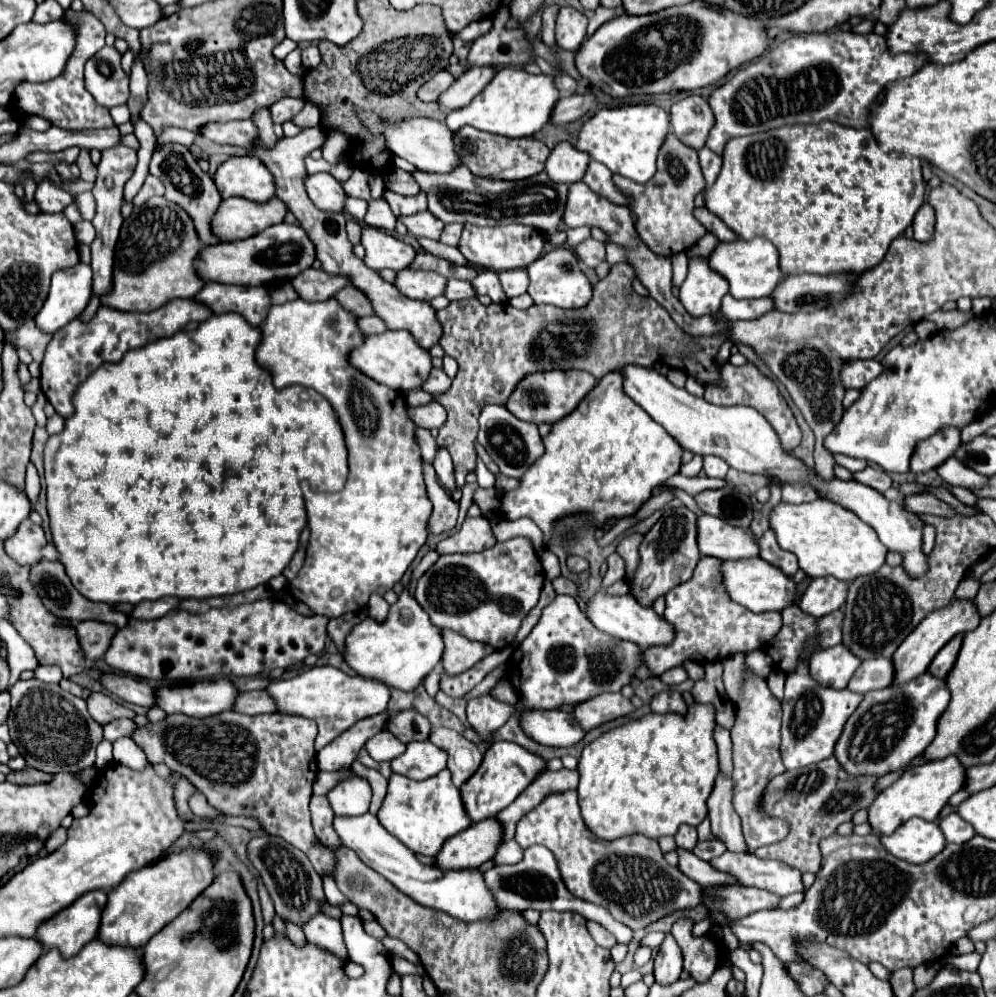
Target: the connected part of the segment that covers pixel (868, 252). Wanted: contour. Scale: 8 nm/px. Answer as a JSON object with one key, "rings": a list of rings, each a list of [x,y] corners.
{"rings":[[[821,121],[817,125],[787,125],[763,133],[755,133],[749,137],[735,137],[725,145],[723,151],[723,169],[713,183],[713,187],[705,193],[705,207],[717,215],[739,239],[753,239],[753,237],[765,237],[771,239],[771,243],[779,251],[779,269],[785,275],[797,275],[797,273],[813,273],[813,275],[859,275],[875,265],[879,265],[887,253],[889,243],[899,237],[911,223],[919,207],[923,205],[925,195],[925,183],[921,175],[921,161],[911,155],[895,155],[895,153],[881,153],[871,131],[869,129],[849,129],[833,121]]]}

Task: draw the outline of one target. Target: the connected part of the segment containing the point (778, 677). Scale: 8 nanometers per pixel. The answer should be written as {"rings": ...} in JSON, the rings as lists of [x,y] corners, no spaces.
{"rings":[[[773,671],[769,677],[767,677],[767,685],[771,689],[771,693],[781,701],[783,699],[783,685],[785,685],[785,675],[781,671]]]}

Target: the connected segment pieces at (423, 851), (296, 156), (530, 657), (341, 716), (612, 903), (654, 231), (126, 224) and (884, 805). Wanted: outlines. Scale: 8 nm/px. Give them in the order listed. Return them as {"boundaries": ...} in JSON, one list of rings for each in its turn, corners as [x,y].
{"boundaries":[[[[447,769],[427,781],[413,781],[403,779],[401,775],[391,775],[387,797],[377,813],[377,819],[391,835],[405,843],[413,853],[427,857],[435,857],[449,837],[457,835],[459,831],[471,825],[461,793],[451,783],[451,773]]],[[[313,127],[309,131],[305,129],[297,137],[279,139],[275,149],[271,149],[271,151],[265,151],[265,149],[261,149],[261,145],[257,145],[253,153],[259,159],[263,159],[265,167],[271,171],[273,181],[275,181],[275,195],[287,203],[289,211],[299,219],[301,227],[307,231],[307,235],[315,243],[317,259],[321,261],[321,269],[327,271],[329,275],[347,277],[353,287],[357,287],[361,293],[365,293],[365,297],[369,299],[375,315],[385,321],[387,329],[409,331],[423,349],[429,349],[429,347],[437,345],[439,343],[439,333],[443,333],[443,331],[439,327],[439,321],[435,319],[435,309],[427,301],[413,301],[413,299],[407,299],[407,297],[399,295],[399,291],[395,291],[395,287],[391,283],[383,281],[361,259],[357,259],[355,253],[353,253],[353,245],[351,245],[351,241],[347,239],[347,233],[345,233],[345,215],[339,213],[339,211],[337,213],[335,211],[321,211],[319,207],[315,207],[311,203],[311,199],[307,199],[307,193],[303,191],[303,175],[307,175],[303,159],[313,149],[321,147],[325,143],[325,137],[327,135],[321,127]]],[[[557,595],[543,609],[543,615],[539,623],[533,627],[533,631],[511,655],[507,667],[509,667],[507,679],[523,703],[523,709],[517,711],[521,715],[523,711],[533,711],[533,709],[559,709],[561,705],[577,705],[603,693],[619,693],[625,685],[633,683],[635,671],[641,667],[641,649],[631,641],[615,639],[599,631],[579,609],[573,597]]],[[[331,665],[311,667],[303,675],[297,675],[287,681],[271,683],[267,691],[277,701],[277,707],[281,713],[303,715],[307,719],[317,721],[321,731],[321,737],[317,737],[317,751],[321,751],[327,743],[331,743],[337,735],[347,731],[359,719],[385,713],[389,697],[391,697],[391,689],[383,681],[361,677],[361,675],[351,677]]],[[[577,791],[549,795],[517,823],[515,841],[523,849],[543,845],[553,851],[567,889],[579,899],[605,907],[619,923],[633,931],[645,929],[649,923],[655,923],[673,911],[693,909],[705,903],[703,887],[683,875],[677,867],[671,867],[657,841],[647,839],[645,835],[629,835],[611,843],[595,839],[595,835],[583,827]]],[[[673,131],[667,133],[661,149],[659,149],[659,161],[657,161],[657,173],[647,183],[635,183],[631,179],[625,179],[621,175],[613,175],[613,183],[617,187],[623,187],[627,195],[635,199],[635,207],[631,207],[633,215],[637,217],[635,227],[643,239],[643,243],[655,253],[655,255],[675,255],[681,251],[687,251],[693,247],[707,231],[705,227],[693,219],[693,199],[699,191],[705,189],[705,179],[699,167],[697,151],[683,145]]],[[[151,197],[123,221],[115,249],[115,287],[101,297],[101,303],[119,311],[149,313],[173,299],[189,299],[205,285],[193,265],[199,251],[201,241],[189,213],[165,197]]],[[[955,755],[909,769],[903,773],[899,781],[895,781],[891,787],[879,793],[875,803],[869,807],[869,823],[877,833],[891,835],[891,831],[895,831],[911,817],[931,817],[931,821],[937,821],[949,797],[961,791],[965,787],[965,781],[967,781],[967,769]]]]}

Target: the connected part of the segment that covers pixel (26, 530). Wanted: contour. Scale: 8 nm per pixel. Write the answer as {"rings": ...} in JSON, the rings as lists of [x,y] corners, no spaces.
{"rings":[[[25,519],[17,531],[5,541],[5,553],[19,565],[31,565],[41,559],[41,547],[47,543],[45,533],[39,525]]]}

